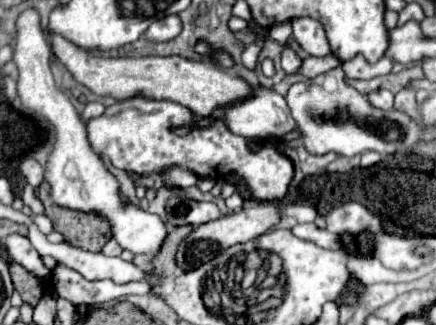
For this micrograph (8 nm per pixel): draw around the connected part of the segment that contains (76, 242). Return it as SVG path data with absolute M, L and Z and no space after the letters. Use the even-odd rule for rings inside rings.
M42 182L38 190L38 196L46 206L46 216L54 222L54 230L64 234L66 242L72 246L100 252L102 246L112 238L110 224L104 220L104 216L96 216L96 212L76 212L52 204L48 182Z

